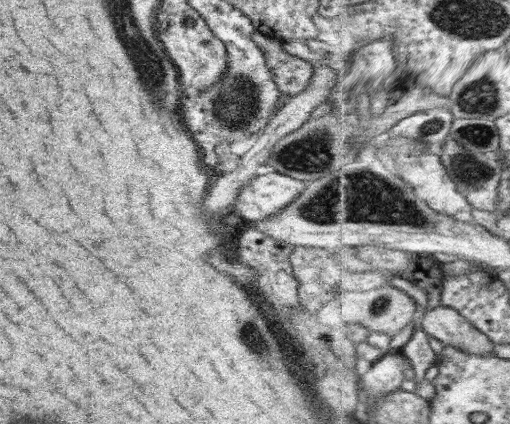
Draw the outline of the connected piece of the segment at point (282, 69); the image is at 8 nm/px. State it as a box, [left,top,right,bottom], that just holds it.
[250,30,318,96]

